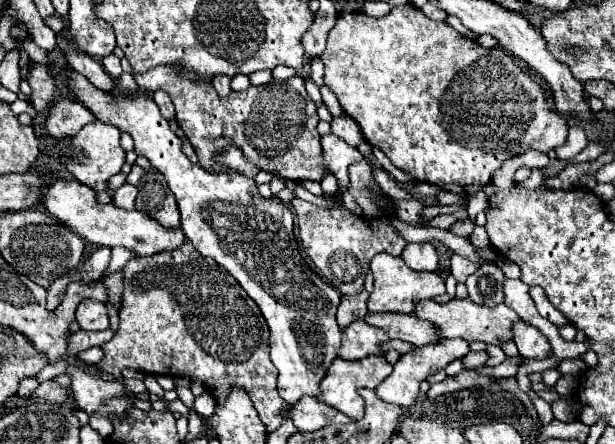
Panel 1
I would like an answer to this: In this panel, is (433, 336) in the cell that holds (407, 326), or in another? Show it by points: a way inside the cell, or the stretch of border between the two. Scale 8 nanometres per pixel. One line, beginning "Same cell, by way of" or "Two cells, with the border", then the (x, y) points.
Same cell, by way of (420, 333)

